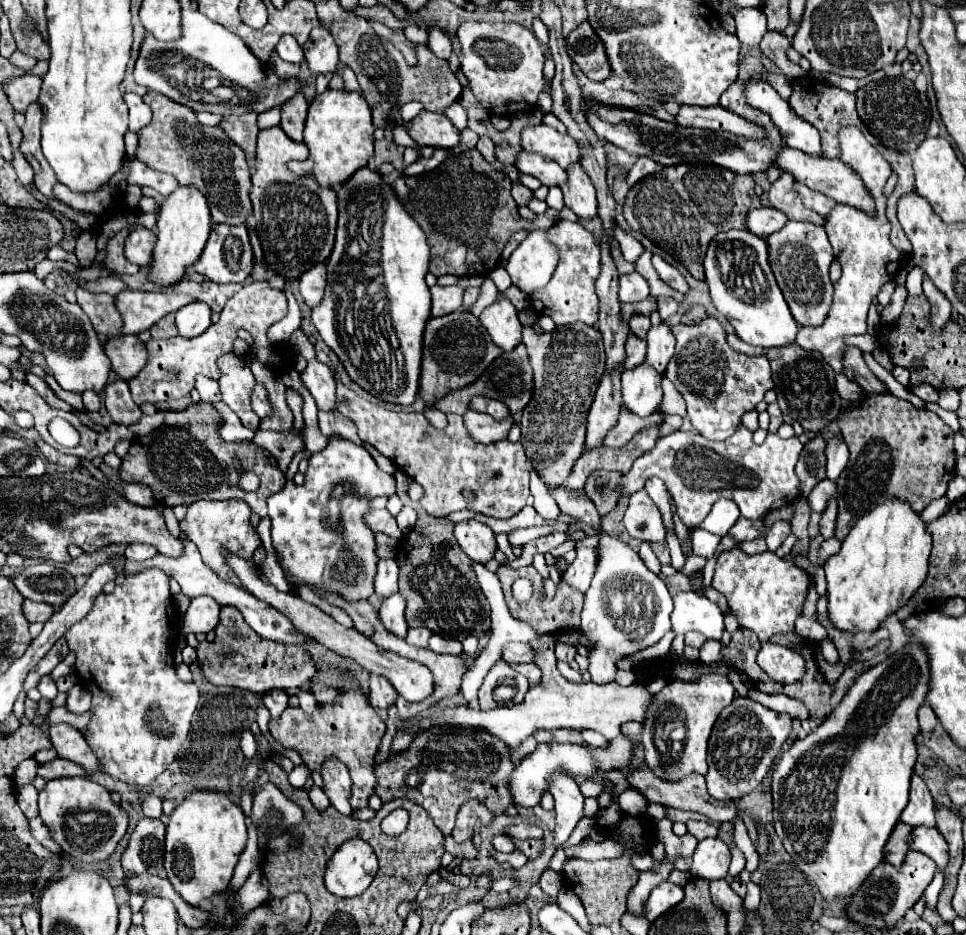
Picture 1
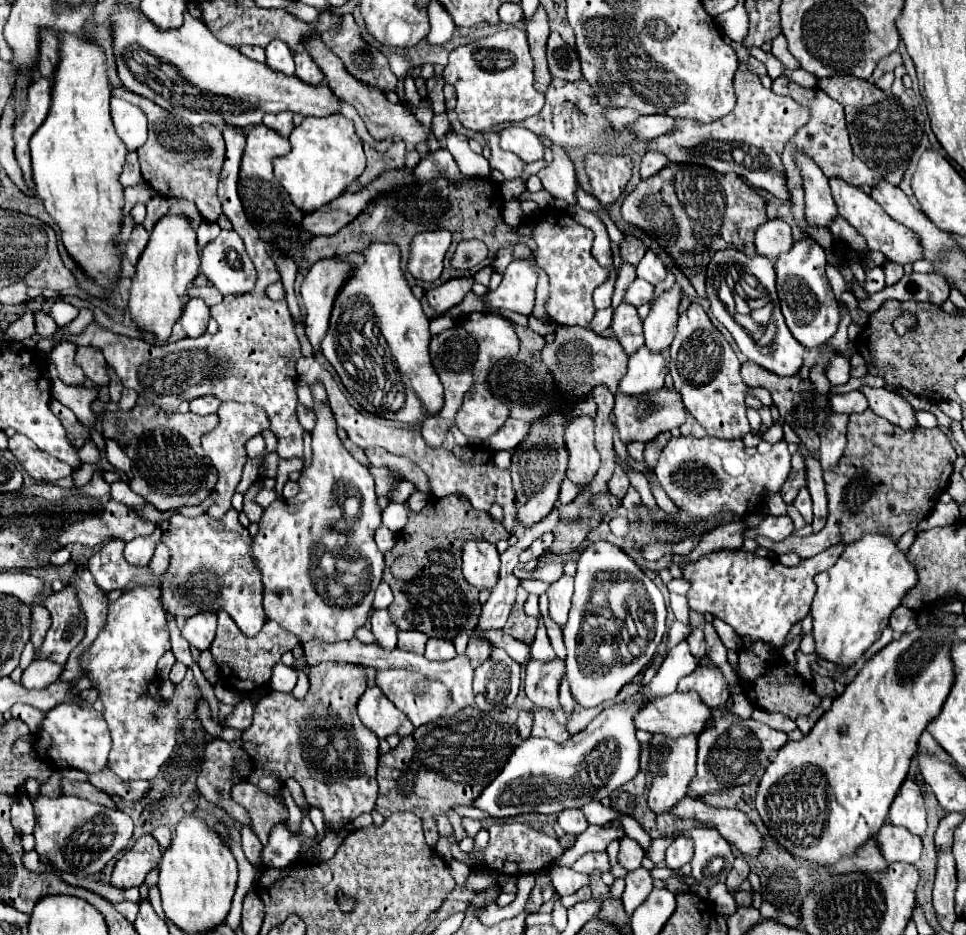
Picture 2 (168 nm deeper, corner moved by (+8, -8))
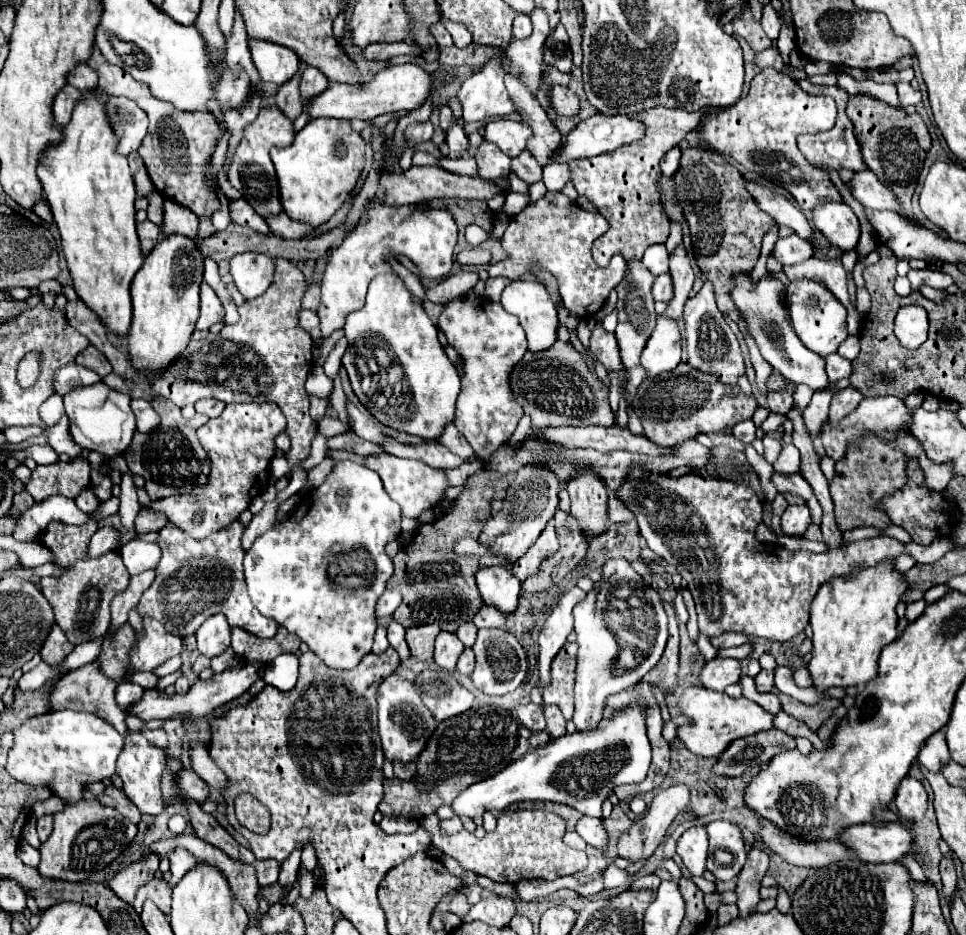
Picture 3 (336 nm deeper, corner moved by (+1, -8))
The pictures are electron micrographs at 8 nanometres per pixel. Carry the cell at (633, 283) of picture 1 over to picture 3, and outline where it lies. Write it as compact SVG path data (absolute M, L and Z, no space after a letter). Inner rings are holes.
M662 274L656 278L654 286L652 286L652 294L654 300L662 300L662 302L670 302L672 298L672 282L670 282L670 274Z

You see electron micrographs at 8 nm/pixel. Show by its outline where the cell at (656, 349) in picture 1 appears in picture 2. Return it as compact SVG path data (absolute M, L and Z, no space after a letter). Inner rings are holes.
M675 284L669 292L659 296L659 300L653 304L649 316L643 322L645 346L655 354L663 354L673 342L679 318L677 314L679 300L681 300L681 290Z

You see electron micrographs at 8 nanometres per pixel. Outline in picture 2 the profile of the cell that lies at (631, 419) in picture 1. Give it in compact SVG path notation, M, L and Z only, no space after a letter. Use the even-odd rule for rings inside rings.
M659 390L657 394L645 394L639 398L615 394L615 418L623 444L631 442L651 442L657 434L679 428L685 422L685 408L675 390Z

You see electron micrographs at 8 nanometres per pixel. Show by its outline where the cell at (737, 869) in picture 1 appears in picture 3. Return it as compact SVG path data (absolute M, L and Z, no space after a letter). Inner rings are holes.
M756 846L750 850L748 860L742 868L742 872L738 874L738 886L736 886L736 896L738 896L738 908L740 908L740 916L748 916L752 914L754 906L760 902L760 880L764 878L768 870L768 854L764 848Z

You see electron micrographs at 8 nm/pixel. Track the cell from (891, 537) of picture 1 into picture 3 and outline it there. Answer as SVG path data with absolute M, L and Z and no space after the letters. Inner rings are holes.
M880 562L874 568L862 568L850 578L836 578L820 588L810 608L812 626L812 660L808 664L812 688L824 694L828 688L848 688L874 680L878 676L878 658L886 644L894 642L896 604L906 590L900 572L892 570L892 562Z

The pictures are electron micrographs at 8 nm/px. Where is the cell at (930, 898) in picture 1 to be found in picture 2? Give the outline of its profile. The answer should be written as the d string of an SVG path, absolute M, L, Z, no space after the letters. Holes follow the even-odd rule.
M905 780L903 786L899 788L889 810L889 822L893 826L903 826L917 836L925 834L927 830L925 802L919 786L913 780Z

